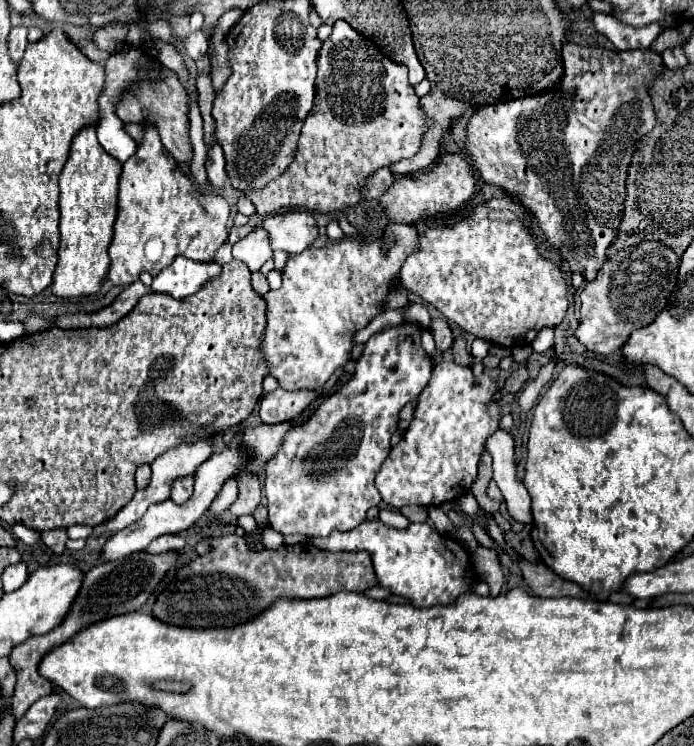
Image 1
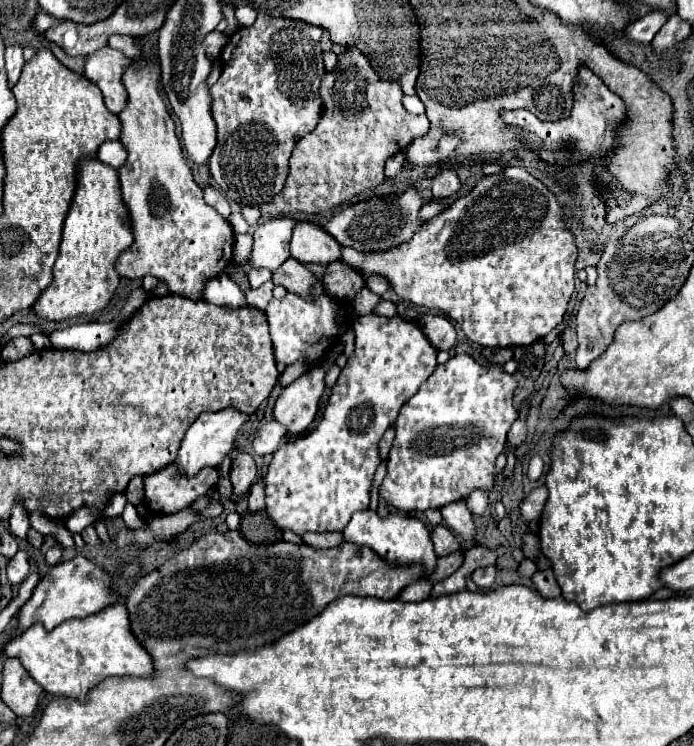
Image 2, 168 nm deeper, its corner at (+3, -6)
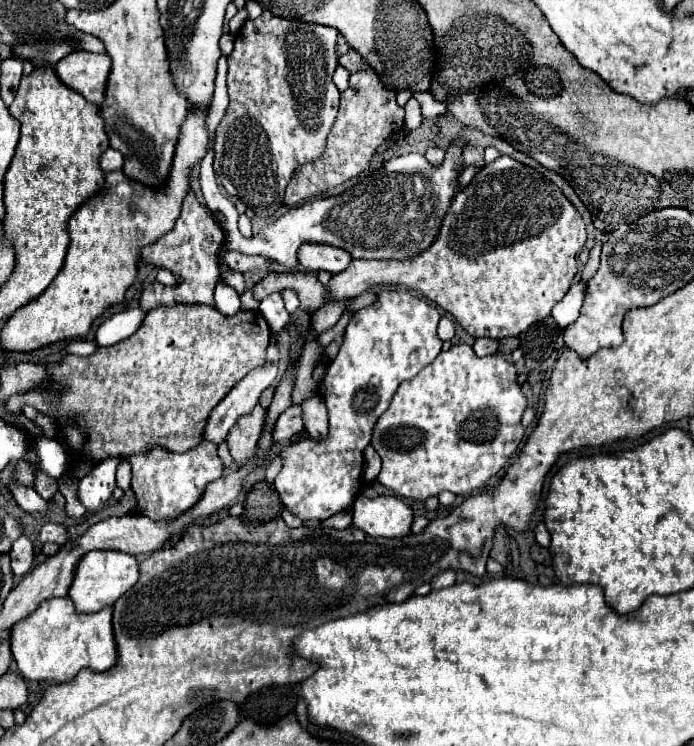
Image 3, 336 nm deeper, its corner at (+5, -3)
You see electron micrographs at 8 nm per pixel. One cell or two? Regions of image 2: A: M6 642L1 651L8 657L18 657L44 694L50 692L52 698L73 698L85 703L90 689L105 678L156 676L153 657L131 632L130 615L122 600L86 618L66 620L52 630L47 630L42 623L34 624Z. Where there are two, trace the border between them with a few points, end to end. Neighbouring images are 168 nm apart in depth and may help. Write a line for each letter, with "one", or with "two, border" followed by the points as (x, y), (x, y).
A: one

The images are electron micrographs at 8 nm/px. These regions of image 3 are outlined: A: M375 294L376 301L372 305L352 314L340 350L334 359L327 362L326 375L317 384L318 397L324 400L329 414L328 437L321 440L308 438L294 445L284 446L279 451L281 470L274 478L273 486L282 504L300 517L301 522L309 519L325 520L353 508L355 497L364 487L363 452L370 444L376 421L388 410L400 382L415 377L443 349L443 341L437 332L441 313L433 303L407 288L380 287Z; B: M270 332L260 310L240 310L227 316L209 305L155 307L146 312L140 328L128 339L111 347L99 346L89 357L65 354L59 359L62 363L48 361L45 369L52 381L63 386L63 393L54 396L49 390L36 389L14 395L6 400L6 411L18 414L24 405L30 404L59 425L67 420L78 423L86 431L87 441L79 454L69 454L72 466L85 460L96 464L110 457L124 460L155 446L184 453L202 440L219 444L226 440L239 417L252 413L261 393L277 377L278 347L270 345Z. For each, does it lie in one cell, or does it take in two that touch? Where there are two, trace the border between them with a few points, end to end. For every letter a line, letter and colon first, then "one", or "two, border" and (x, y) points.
A: one
B: two, border (269, 344), (264, 363), (253, 368), (210, 411), (202, 433), (203, 439)

